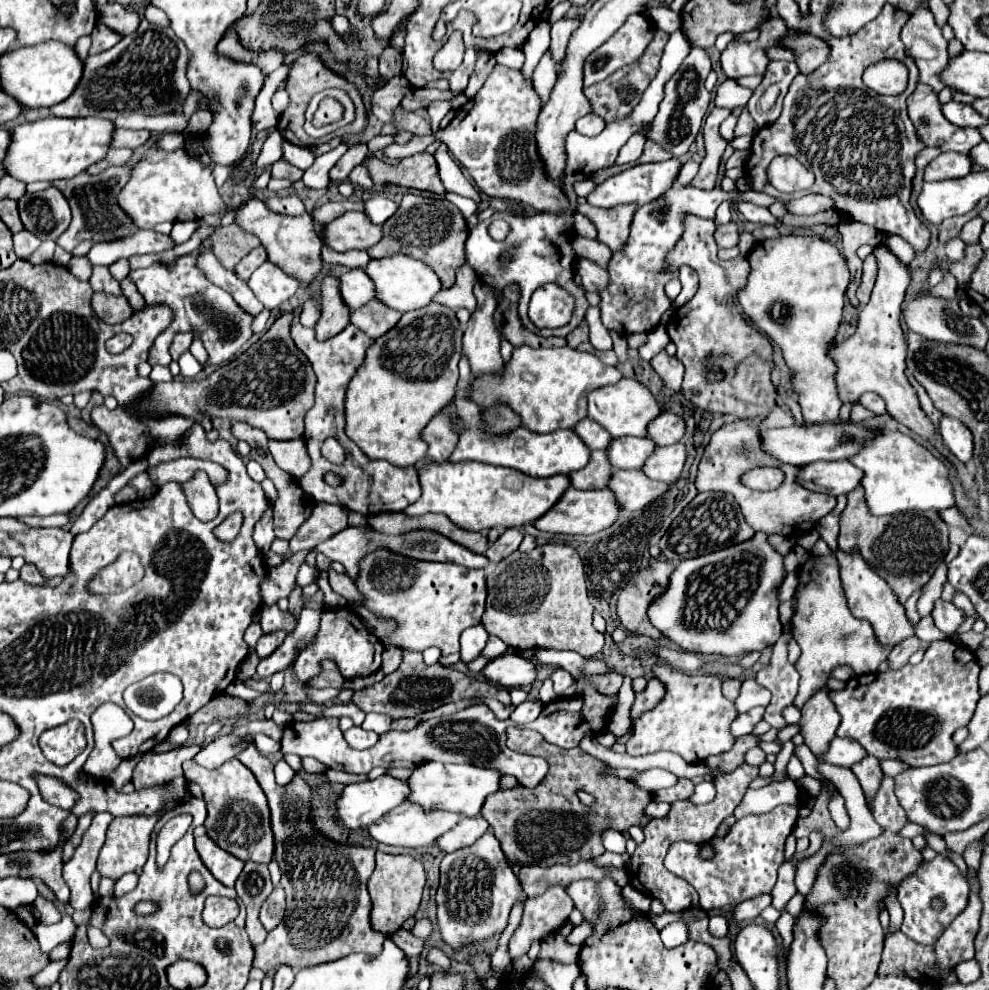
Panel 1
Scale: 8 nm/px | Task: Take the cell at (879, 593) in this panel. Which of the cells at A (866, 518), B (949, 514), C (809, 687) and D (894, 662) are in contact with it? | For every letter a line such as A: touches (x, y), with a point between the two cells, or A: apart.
A: touches (875, 571)
B: apart
C: touches (850, 609)
D: touches (902, 640)

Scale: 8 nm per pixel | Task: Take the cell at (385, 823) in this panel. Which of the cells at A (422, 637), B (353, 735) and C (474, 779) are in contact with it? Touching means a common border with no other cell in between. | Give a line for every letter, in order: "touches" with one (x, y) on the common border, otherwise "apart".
A: apart
B: apart
C: touches (433, 809)

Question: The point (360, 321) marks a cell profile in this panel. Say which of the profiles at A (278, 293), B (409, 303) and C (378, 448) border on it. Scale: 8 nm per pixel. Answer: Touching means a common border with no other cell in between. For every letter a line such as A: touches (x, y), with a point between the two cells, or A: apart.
A: apart
B: touches (388, 306)
C: touches (389, 328)

